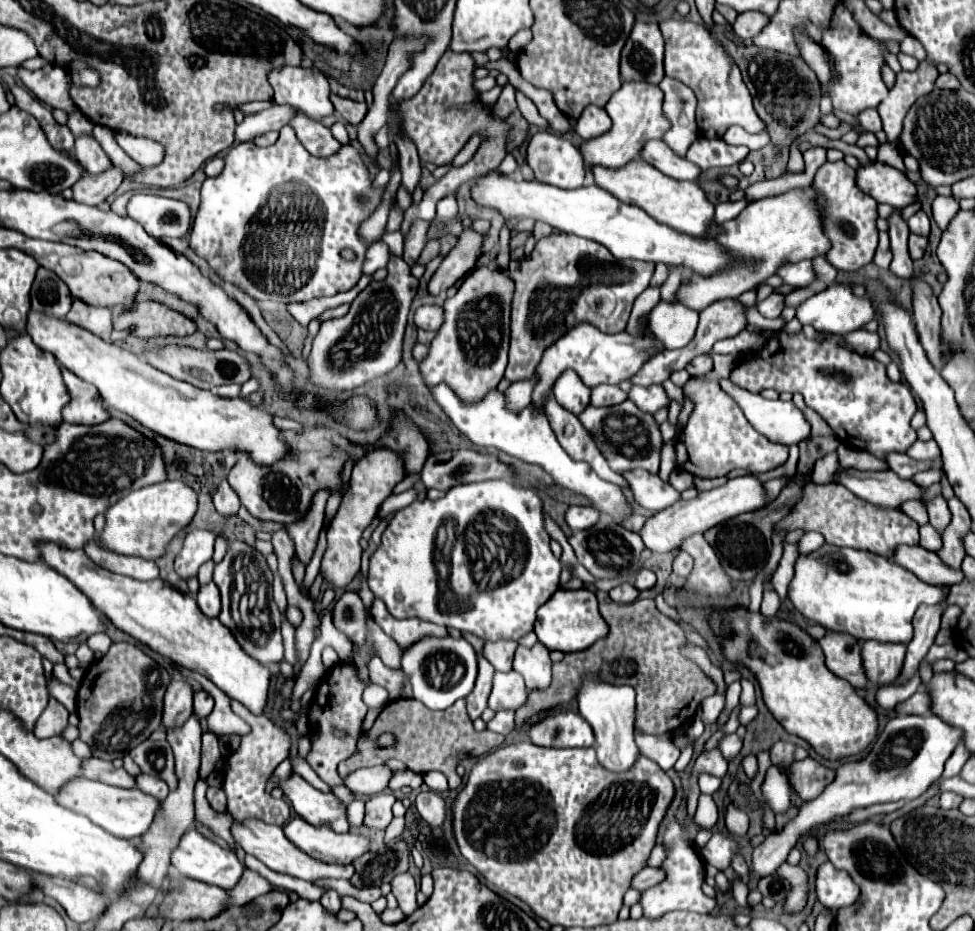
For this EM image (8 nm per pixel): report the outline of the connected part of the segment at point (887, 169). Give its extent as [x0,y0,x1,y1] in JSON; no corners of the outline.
[856,161,916,207]

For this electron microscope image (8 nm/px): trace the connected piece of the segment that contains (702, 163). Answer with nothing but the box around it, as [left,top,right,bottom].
[686,139,748,169]

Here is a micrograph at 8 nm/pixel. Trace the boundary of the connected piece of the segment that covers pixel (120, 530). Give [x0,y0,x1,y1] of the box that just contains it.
[96,481,196,561]

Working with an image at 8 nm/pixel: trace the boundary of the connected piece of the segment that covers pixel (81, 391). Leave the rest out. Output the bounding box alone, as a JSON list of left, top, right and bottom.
[60,369,110,425]

